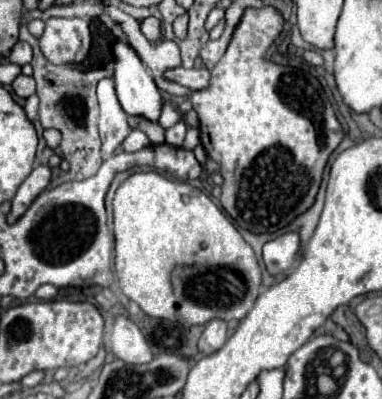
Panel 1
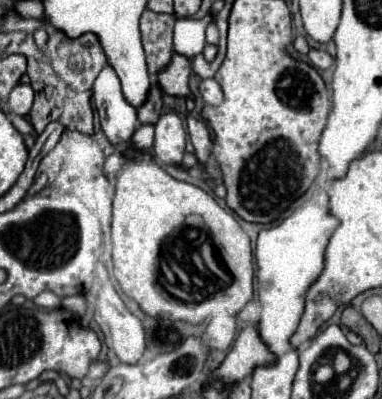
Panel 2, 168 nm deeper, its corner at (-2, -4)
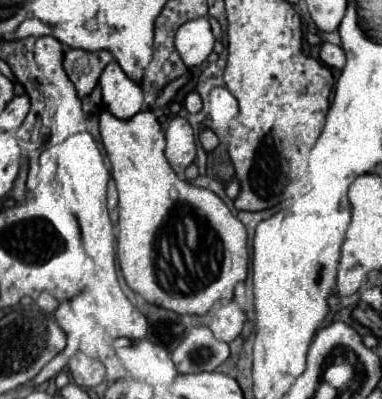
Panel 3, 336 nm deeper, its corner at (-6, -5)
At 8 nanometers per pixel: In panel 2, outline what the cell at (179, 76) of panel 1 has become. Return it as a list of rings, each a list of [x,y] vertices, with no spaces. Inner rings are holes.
[[[203,79],[199,83],[199,93],[207,105],[219,105],[223,101],[223,91],[215,79]]]

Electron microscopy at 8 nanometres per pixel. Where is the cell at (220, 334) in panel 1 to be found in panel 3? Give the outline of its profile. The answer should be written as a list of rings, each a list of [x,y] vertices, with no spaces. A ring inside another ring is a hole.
[[[231,300],[227,304],[221,304],[213,312],[213,320],[211,320],[209,328],[217,340],[223,340],[229,344],[241,334],[243,324],[245,324],[245,312],[237,306],[237,302]]]

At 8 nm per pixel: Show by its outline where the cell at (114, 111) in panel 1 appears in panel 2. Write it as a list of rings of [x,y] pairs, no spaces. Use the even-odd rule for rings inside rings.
[[[103,67],[93,85],[93,99],[101,119],[101,129],[113,147],[129,143],[137,129],[137,109],[131,107],[121,93],[119,77],[113,67]]]

